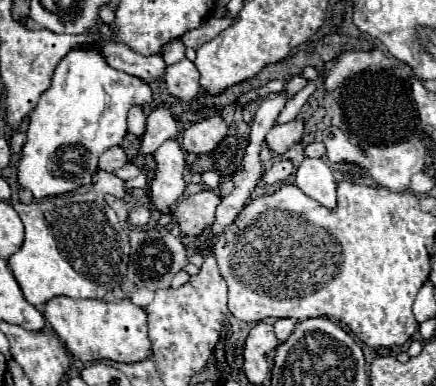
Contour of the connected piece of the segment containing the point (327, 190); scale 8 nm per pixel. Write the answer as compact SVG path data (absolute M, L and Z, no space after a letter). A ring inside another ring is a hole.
M306 158L296 172L296 186L320 202L324 208L336 208L336 178L330 166L320 158Z

